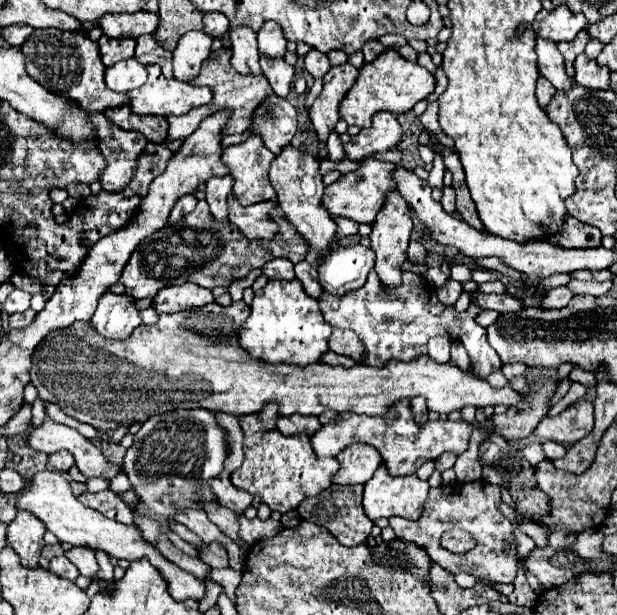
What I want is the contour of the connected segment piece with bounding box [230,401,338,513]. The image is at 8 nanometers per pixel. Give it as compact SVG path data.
M274 401L268 403L260 413L242 415L238 419L244 431L244 463L230 477L234 487L248 491L250 495L258 495L262 503L280 513L296 509L302 499L314 497L330 487L330 479L338 471L338 461L316 457L308 435L300 433L294 437L284 437L276 429L278 413Z

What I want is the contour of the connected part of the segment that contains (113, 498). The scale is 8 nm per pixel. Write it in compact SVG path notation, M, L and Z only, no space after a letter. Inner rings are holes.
M110 489L106 491L100 491L100 493L82 493L78 497L80 503L84 503L86 507L94 507L98 509L104 517L108 519L114 519L114 521L120 521L120 523L128 523L128 525L134 525L132 523L132 509L116 495L112 493Z

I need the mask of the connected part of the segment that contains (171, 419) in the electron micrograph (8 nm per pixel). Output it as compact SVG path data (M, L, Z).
M180 409L180 411L170 411L170 413L150 417L140 427L140 431L134 435L134 445L126 451L126 457L122 463L126 469L126 475L132 483L132 489L140 495L140 503L134 505L134 509L138 509L144 515L150 515L152 519L160 521L162 525L168 525L168 519L174 519L176 509L186 509L186 507L198 509L200 505L196 505L196 497L216 501L208 481L220 475L226 455L228 455L226 433L216 425L212 411Z

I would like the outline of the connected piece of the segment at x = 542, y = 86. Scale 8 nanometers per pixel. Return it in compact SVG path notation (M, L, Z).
M538 77L538 83L536 83L536 99L538 99L538 105L542 109L548 109L548 103L554 97L554 93L556 93L556 89L550 85L550 81L544 79L544 77Z

